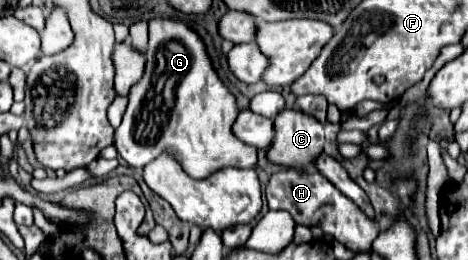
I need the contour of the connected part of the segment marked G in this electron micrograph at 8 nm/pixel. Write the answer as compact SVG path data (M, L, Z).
M155 17L155 19L149 21L149 47L147 47L147 53L145 53L145 55L147 55L145 75L143 75L143 79L131 89L127 111L125 111L125 115L123 115L121 125L119 125L117 131L115 131L115 147L117 147L119 155L123 157L123 161L125 161L129 167L143 169L149 161L153 161L155 157L159 157L159 153L173 153L184 171L194 179L204 179L218 169L227 167L227 165L233 165L233 167L255 167L255 165L257 165L257 149L255 149L253 145L243 143L241 139L237 139L237 137L233 135L233 123L235 123L235 119L237 119L237 111L239 111L239 107L237 107L237 99L235 99L235 95L223 85L223 81L219 79L217 71L213 69L213 63L211 63L211 57L209 57L207 51L205 51L205 43L203 43L203 39L201 39L201 37L199 37L199 35L187 25L187 23L183 23L183 21L177 21L177 19L165 19L165 17Z

